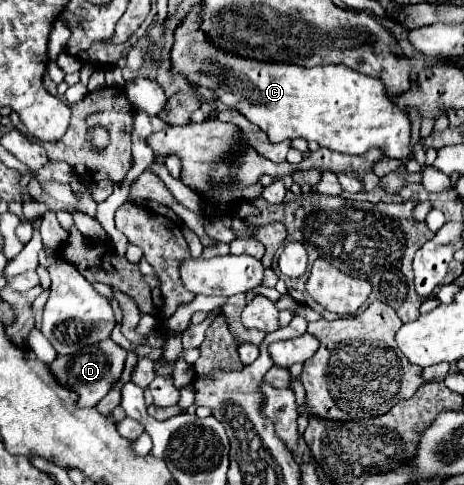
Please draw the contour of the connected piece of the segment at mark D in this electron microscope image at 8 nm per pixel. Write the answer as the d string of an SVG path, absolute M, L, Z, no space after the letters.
M105 340L105 342L95 344L93 348L87 346L79 352L75 352L75 354L57 356L49 364L49 370L57 378L57 382L61 382L63 388L73 390L79 396L79 400L77 400L79 408L93 408L109 392L111 384L119 380L119 376L123 372L123 366L125 366L125 356L127 356L127 350L123 350L113 340Z

